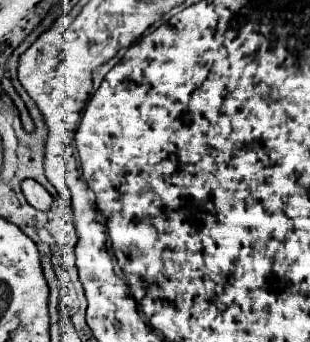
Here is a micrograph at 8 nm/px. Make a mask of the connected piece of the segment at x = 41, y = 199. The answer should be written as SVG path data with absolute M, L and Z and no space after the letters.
M25 179L21 183L23 187L23 193L25 193L25 199L35 207L35 209L41 209L41 211L47 211L53 203L53 197L43 189L41 183L37 183L35 179Z

